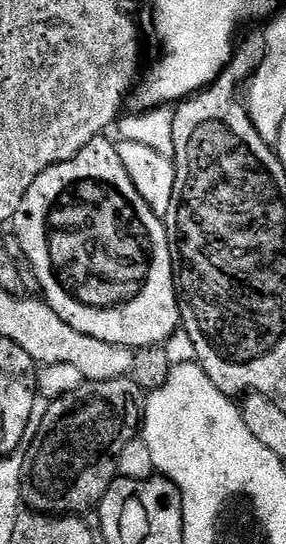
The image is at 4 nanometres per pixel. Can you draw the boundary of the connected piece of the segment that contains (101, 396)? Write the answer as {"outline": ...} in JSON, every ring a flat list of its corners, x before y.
{"outline":[[121,376,108,382,88,380,82,383,80,390,72,390,72,394,64,398,49,401,45,408,41,413,42,421,41,416,37,421,36,431,29,445,30,453,25,453,24,456,22,504,29,511,43,514,86,514,89,508,90,511,97,509,108,486,112,486,118,476,117,460,121,451,139,435,144,419,144,391,130,376]]}

